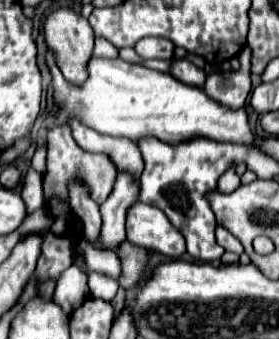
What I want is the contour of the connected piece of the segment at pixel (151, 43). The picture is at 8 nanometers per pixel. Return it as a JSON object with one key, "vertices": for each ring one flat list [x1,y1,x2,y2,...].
{"vertices":[[144,38,142,42,138,42,134,46,134,50,144,60,150,60,150,58,168,60,168,58,174,56,174,44,166,38]]}

